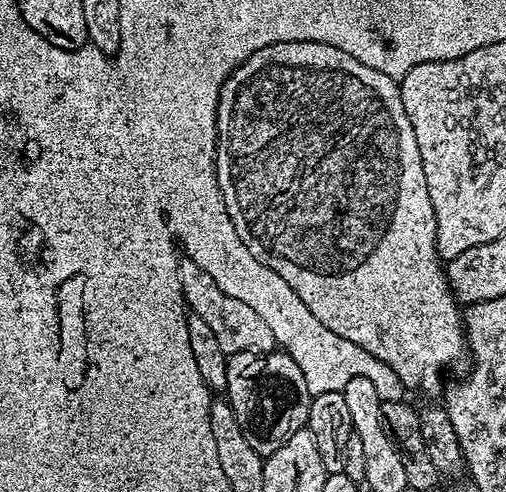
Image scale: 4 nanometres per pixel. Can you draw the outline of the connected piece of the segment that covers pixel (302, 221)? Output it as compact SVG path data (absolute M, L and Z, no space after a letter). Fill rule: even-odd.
M312 40L270 44L269 46L265 46L265 50L259 50L252 54L248 60L242 61L239 67L232 68L230 76L224 79L223 89L217 94L215 126L217 129L217 139L215 142L215 182L223 195L223 206L231 219L231 227L237 230L239 242L247 247L247 252L253 254L253 258L257 262L261 262L263 267L273 270L281 278L285 278L285 282L289 286L293 286L295 299L305 302L305 306L313 312L314 317L322 325L327 326L329 330L333 330L335 334L341 334L342 338L347 338L350 342L355 343L355 345L361 346L361 350L369 350L369 354L373 354L373 358L381 358L381 362L393 366L393 374L397 374L401 378L404 389L411 390L411 388L420 388L425 395L431 396L427 398L435 398L435 395L439 392L439 387L441 387L440 392L444 387L443 368L457 363L462 356L464 359L465 353L468 351L467 337L463 327L461 305L455 299L455 295L451 293L444 261L439 259L439 251L437 250L437 218L433 214L433 202L429 202L429 190L425 186L425 170L421 166L421 150L417 150L417 134L413 134L413 126L405 114L405 106L401 102L401 94L399 93L397 81L389 78L385 74L381 74L379 68L370 68L361 62L357 62L357 58L353 58L353 54L345 54L345 50L337 50L335 44L313 42Z

